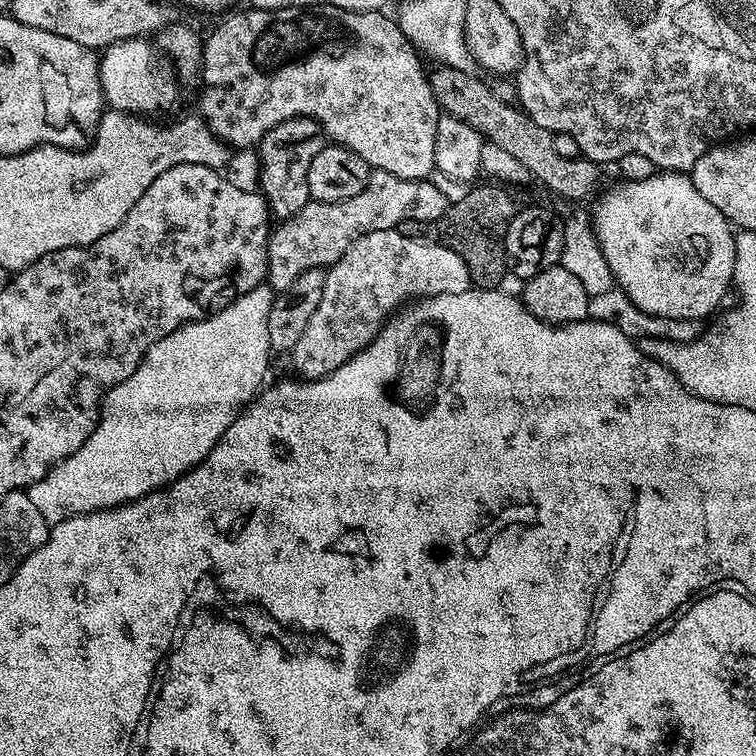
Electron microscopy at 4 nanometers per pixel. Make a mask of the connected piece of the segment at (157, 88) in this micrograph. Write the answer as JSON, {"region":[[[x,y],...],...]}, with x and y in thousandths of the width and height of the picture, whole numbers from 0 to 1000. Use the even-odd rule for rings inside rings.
{"region":[[[190,50],[156,54],[139,62],[131,75],[132,116],[138,122],[139,139],[149,148],[201,156],[205,148],[222,148],[233,138],[234,104],[224,83],[213,78],[208,65],[202,60],[201,65],[193,54]]]}

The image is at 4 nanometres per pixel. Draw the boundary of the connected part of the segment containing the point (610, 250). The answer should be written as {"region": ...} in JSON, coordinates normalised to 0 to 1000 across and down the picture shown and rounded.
{"region":[[[877,225],[869,226],[866,230],[869,233],[852,233],[848,238],[831,238],[827,243],[815,243],[811,249],[802,250],[799,255],[795,253],[787,261],[787,265],[790,263],[788,271],[780,275],[780,287],[782,296],[787,303],[791,325],[800,339],[802,347],[806,349],[817,381],[832,392],[833,399],[844,410],[849,410],[857,417],[868,417],[870,421],[921,422],[930,425],[933,421],[943,417],[940,413],[956,399],[963,381],[966,386],[966,382],[970,380],[971,366],[968,358],[971,357],[971,341],[974,340],[971,302],[964,291],[950,278],[950,272],[939,272],[939,267],[934,267],[934,262],[929,262],[929,257],[923,257],[914,231],[902,228],[880,228]]]}

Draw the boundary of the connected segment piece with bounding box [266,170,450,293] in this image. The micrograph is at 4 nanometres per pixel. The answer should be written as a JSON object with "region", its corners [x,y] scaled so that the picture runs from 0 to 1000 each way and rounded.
{"region":[[[488,226],[484,251],[479,251],[479,257],[468,257],[468,262],[458,262],[452,267],[411,263],[384,291],[364,298],[354,313],[353,374],[366,388],[373,388],[384,380],[389,368],[394,368],[394,362],[405,362],[405,357],[411,354],[433,356],[447,347],[447,341],[452,341],[452,336],[458,336],[474,315],[500,304],[528,303],[534,291],[578,291],[585,288],[594,269],[590,257],[585,257],[570,237],[544,238],[526,235],[515,228]]]}

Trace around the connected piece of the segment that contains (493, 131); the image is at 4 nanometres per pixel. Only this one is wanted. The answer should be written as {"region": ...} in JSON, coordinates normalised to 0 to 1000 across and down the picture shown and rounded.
{"region":[[[581,86],[574,93],[567,97],[567,106],[583,144],[591,152],[627,167],[644,187],[679,205],[685,214],[696,220],[700,231],[730,251],[731,258],[763,267],[762,265],[770,265],[778,258],[782,261],[790,253],[792,218],[774,212],[772,208],[763,212],[743,209],[743,204],[734,197],[734,176],[722,172],[720,167],[713,167],[692,144],[669,138],[630,103],[630,99],[587,86]]]}

